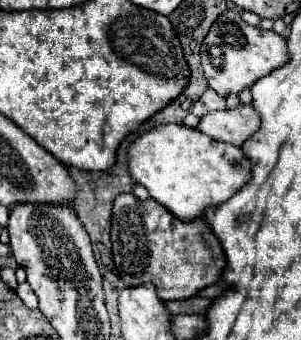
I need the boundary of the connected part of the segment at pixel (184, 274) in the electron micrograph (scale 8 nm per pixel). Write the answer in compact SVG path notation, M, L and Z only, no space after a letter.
M119 194L113 202L111 216L111 246L113 246L113 262L119 278L127 286L139 286L145 282L155 284L161 300L187 300L197 294L197 290L215 284L225 268L225 254L219 240L207 228L203 218L179 220L165 206L155 202L153 198L139 200L133 194Z

